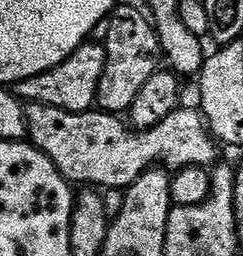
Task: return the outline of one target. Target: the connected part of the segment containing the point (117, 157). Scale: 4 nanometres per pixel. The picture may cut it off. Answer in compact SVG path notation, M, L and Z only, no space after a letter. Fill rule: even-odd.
M27 104L23 113L27 123L27 140L41 150L41 154L45 154L53 166L57 166L68 184L94 186L99 190L126 190L133 181L141 178L141 174L156 166L178 170L207 168L216 163L217 141L207 128L206 120L192 108L180 106L173 114L157 122L157 126L142 130L136 130L126 123L123 125L118 115L102 110L70 112L57 110L57 106Z

